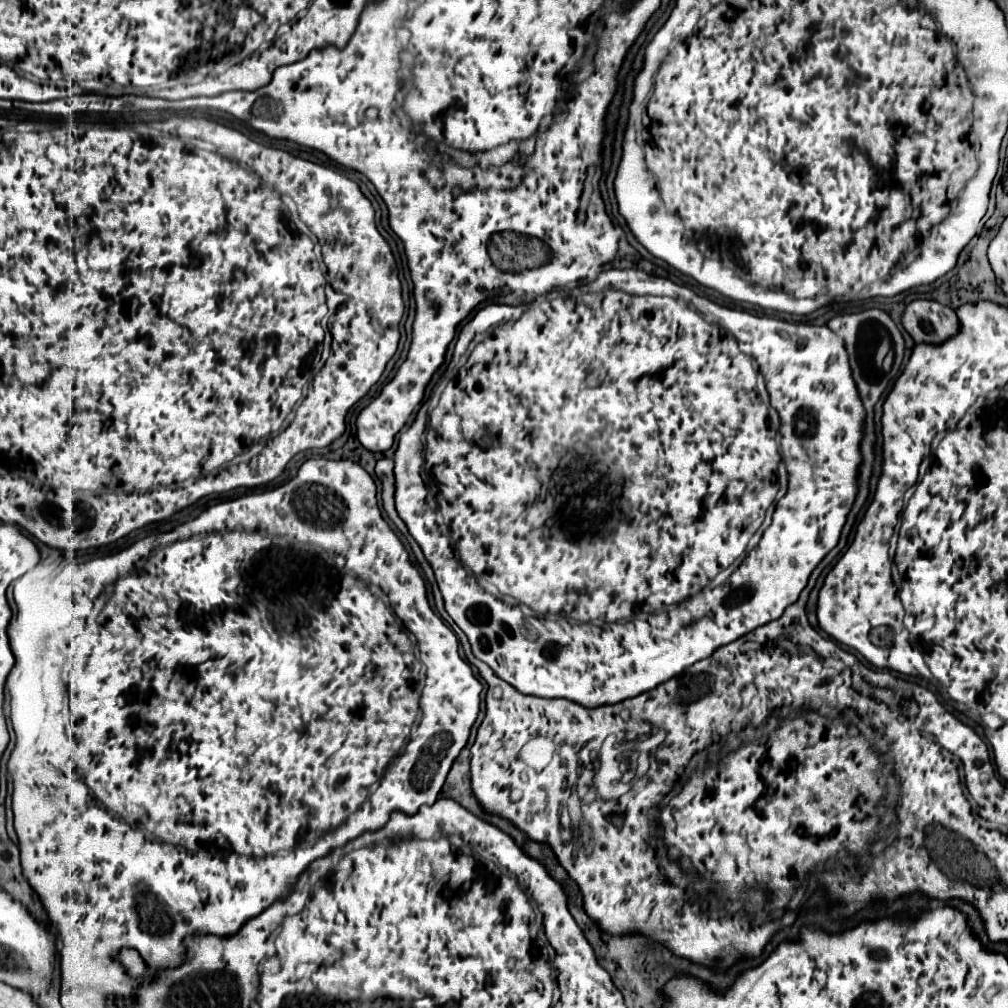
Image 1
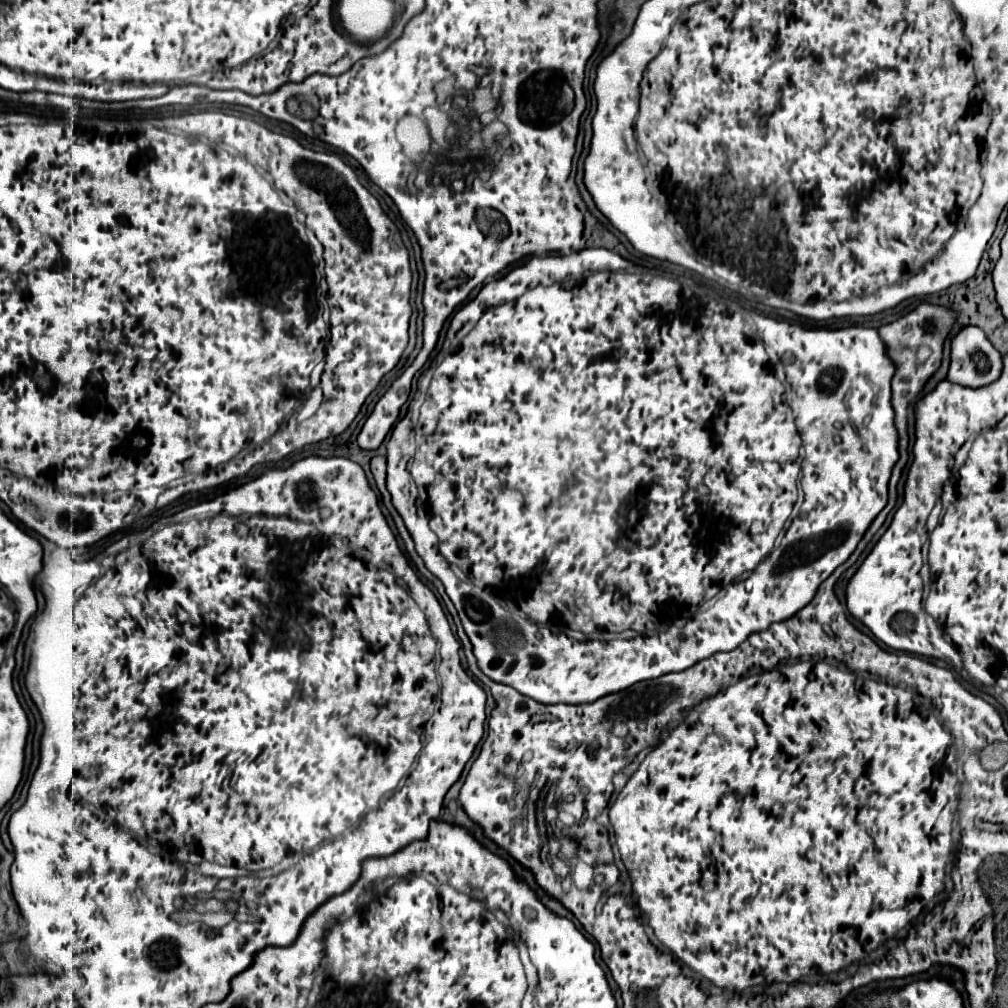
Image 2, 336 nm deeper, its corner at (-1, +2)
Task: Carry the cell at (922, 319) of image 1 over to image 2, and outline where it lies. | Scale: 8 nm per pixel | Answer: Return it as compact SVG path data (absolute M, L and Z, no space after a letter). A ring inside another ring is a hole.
M966 327L952 339L952 363L948 381L980 389L1002 375L1002 355L978 327Z

